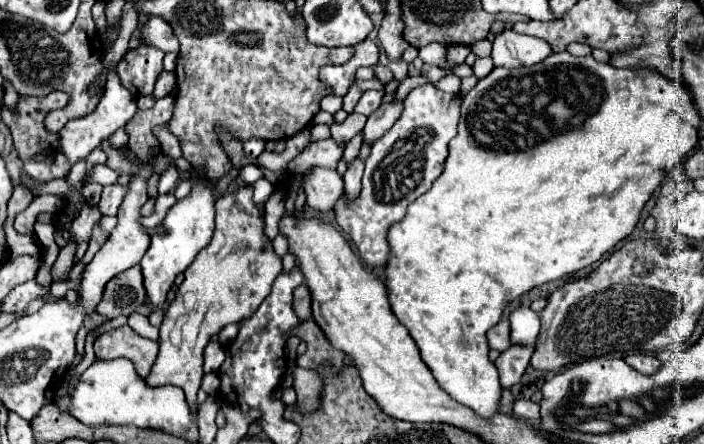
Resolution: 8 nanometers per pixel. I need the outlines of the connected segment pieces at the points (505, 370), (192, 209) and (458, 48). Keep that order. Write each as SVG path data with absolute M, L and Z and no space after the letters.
M512 344L506 352L502 352L498 356L498 360L494 362L498 372L500 372L500 384L504 388L512 388L524 374L524 370L530 364L530 356L532 356L534 348L530 346L520 346L520 344Z
M190 168L188 170L190 180L192 180L192 188L190 194L184 200L178 200L170 210L166 220L162 222L164 230L156 232L152 236L152 244L148 248L148 252L144 254L142 260L142 274L144 274L144 288L148 294L148 302L156 308L166 300L166 292L168 288L174 284L176 274L182 274L198 256L200 250L204 250L214 234L214 204L218 200L218 190L216 190L216 182L212 182L204 168Z
M454 44L448 46L447 58L450 67L464 63L466 57L471 53L470 46Z

